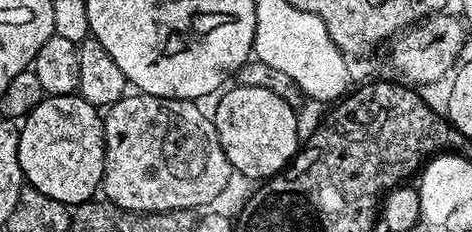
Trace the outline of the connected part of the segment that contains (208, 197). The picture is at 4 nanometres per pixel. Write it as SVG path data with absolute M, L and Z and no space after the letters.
M127 93L117 103L112 103L103 115L105 125L105 172L101 178L100 190L105 191L104 198L122 207L125 211L173 211L174 209L205 209L213 203L229 187L229 178L234 178L235 172L227 161L227 153L223 153L223 145L219 145L219 133L215 129L212 118L200 111L198 104L191 99L160 99L154 95Z

